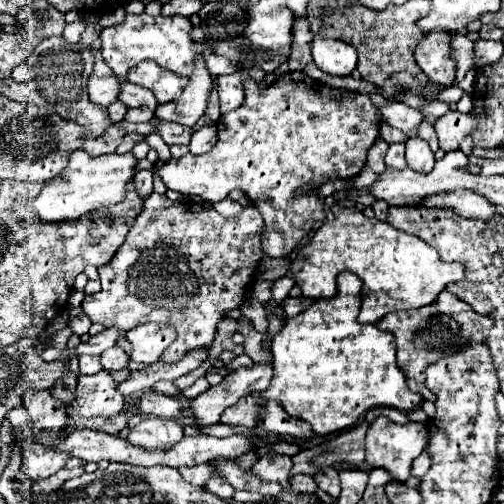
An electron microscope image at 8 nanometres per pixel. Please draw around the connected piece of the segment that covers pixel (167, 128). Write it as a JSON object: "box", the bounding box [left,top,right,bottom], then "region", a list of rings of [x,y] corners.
{"box":[157,121,193,145],"region":[[[161,121],[157,133],[163,137],[163,141],[167,145],[187,145],[189,139],[191,139],[191,135],[193,135],[193,129],[183,127],[183,125],[177,125],[177,123]]]}

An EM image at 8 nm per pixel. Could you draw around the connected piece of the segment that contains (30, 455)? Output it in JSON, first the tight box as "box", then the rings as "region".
{"box":[21,442,71,481],"region":[[[26,442],[21,443],[23,457],[21,471],[29,477],[29,481],[41,481],[57,473],[59,469],[65,467],[65,461],[71,457],[67,453],[51,451],[40,443]]]}

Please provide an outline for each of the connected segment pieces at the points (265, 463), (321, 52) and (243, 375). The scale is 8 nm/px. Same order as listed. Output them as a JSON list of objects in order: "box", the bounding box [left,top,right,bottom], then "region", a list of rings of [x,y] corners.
[{"box":[253,453,293,489],"region":[[[265,453],[263,457],[257,459],[257,463],[253,465],[253,471],[267,479],[267,481],[277,481],[281,483],[285,489],[291,489],[289,487],[289,475],[291,475],[291,467],[293,467],[293,461],[289,455],[281,455],[281,453]]]},{"box":[311,39,357,75],"region":[[[313,39],[311,45],[315,65],[329,75],[351,75],[357,67],[357,51],[337,39]]]},{"box":[191,361,273,425],"region":[[[273,361],[269,363],[253,363],[251,367],[239,367],[231,375],[223,377],[223,381],[211,387],[207,393],[191,399],[193,417],[201,425],[219,423],[221,413],[235,405],[241,397],[261,393],[269,387],[273,377]]]}]

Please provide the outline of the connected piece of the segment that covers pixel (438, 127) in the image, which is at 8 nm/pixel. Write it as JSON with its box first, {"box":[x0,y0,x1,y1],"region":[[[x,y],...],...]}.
{"box":[433,111,475,151],"region":[[[447,111],[433,123],[433,127],[439,139],[439,147],[443,151],[455,151],[459,149],[459,143],[475,129],[475,117],[459,111]]]}

